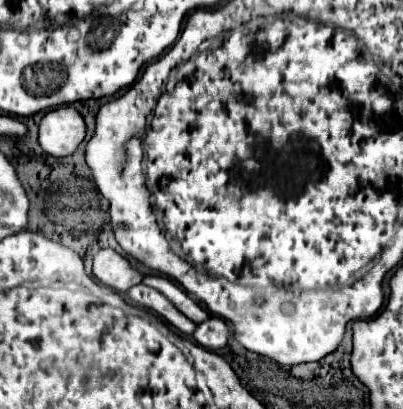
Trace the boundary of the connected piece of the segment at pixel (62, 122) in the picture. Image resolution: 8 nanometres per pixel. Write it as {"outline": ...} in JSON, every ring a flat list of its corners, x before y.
{"outline":[[60,106,44,114,38,130,38,144,50,156,72,154,86,136,86,124,72,106]]}

